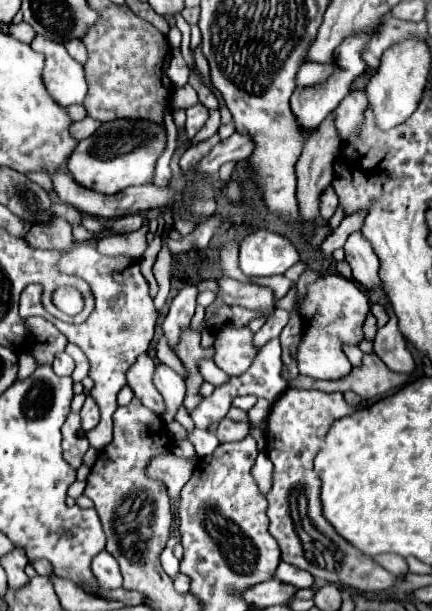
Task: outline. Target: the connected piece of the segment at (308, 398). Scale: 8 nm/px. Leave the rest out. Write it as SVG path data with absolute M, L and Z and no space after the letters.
M302 388L286 390L272 404L266 418L266 454L274 464L274 486L266 496L270 518L268 530L276 538L284 562L310 572L318 580L348 586L360 594L374 594L378 590L392 588L396 584L396 576L378 566L372 558L362 556L356 548L350 548L350 544L346 544L346 540L326 524L322 504L318 500L318 476L312 468L314 452L322 446L330 424L354 414L356 410L358 408L348 404L340 392L328 394Z

